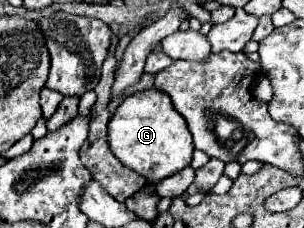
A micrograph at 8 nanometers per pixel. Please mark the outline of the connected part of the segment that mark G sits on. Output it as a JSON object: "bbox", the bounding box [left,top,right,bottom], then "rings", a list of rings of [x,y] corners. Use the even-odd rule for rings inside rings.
{"bbox":[109,88,193,182],"rings":[[[155,88],[127,96],[109,122],[109,146],[123,166],[135,170],[147,182],[167,178],[191,164],[193,138],[185,118],[175,110],[171,98]]]}

